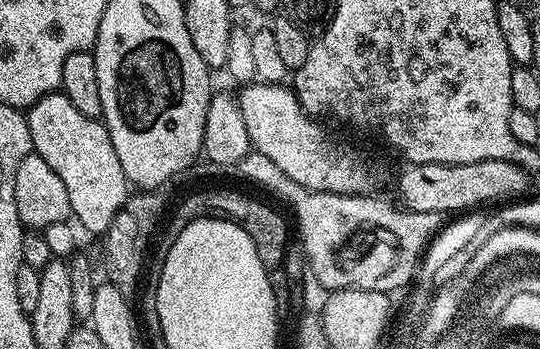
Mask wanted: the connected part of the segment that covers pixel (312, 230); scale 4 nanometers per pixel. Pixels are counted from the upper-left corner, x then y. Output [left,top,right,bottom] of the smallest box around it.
[236,151,444,295]

